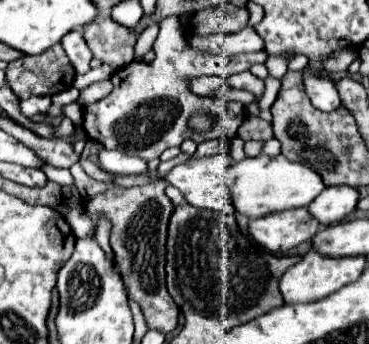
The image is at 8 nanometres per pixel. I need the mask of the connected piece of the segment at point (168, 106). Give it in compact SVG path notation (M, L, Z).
M168 16L160 20L159 33L153 44L156 53L154 62L130 62L126 68L116 70L112 74L112 92L96 104L84 108L84 128L88 136L100 142L108 150L122 150L130 156L138 156L142 160L158 158L166 148L180 146L184 140L200 140L198 132L190 128L190 118L198 112L214 118L214 124L208 132L202 132L202 140L212 138L234 138L238 126L246 118L246 110L236 102L220 102L214 98L196 96L188 90L188 78L202 74L218 74L232 76L248 70L252 64L264 64L266 52L256 54L238 54L224 56L212 54L204 50L192 48L180 28L178 16Z

